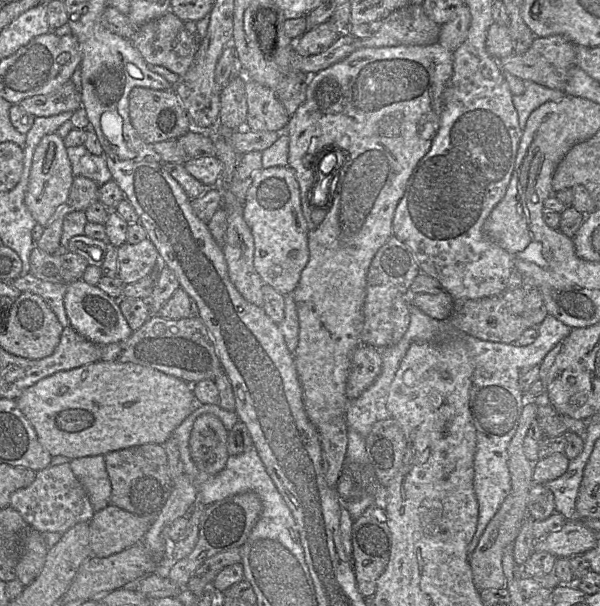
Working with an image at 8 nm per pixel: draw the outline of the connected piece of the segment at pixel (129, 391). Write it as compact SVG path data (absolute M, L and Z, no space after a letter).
M102 360L72 370L60 371L42 379L23 391L23 393L16 399L16 403L20 411L34 427L38 440L43 448L53 457L64 456L71 460L86 456L106 455L112 451L144 444L163 444L198 405L197 399L193 393L192 385L182 379L140 364L130 362L116 363Z

